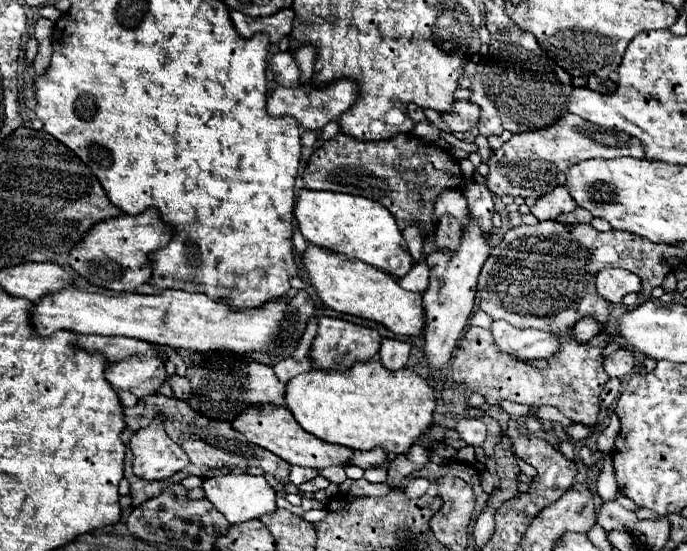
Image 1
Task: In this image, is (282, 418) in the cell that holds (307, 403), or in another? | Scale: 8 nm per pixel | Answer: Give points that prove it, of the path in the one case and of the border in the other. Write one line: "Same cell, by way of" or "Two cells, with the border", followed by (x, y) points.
Two cells, with the border (285, 405), (292, 411), (293, 417), (300, 424), (301, 429), (305, 430), (305, 433), (313, 434), (313, 437), (319, 438), (321, 441), (342, 446)

